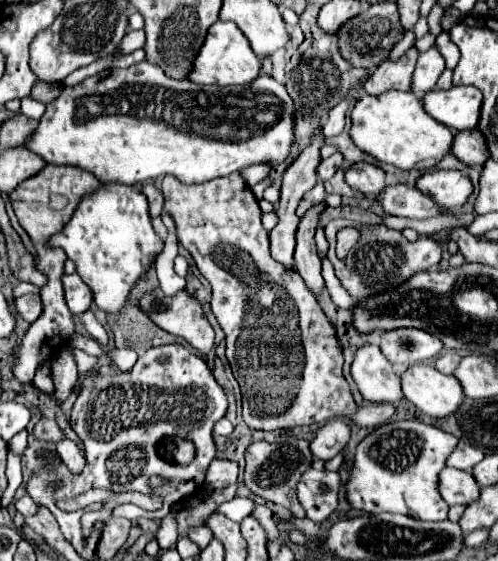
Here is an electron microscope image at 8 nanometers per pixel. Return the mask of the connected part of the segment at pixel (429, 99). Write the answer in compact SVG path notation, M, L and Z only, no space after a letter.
M472 85L452 87L448 91L434 89L424 95L424 107L434 119L446 123L452 131L476 129L482 109L482 91Z

